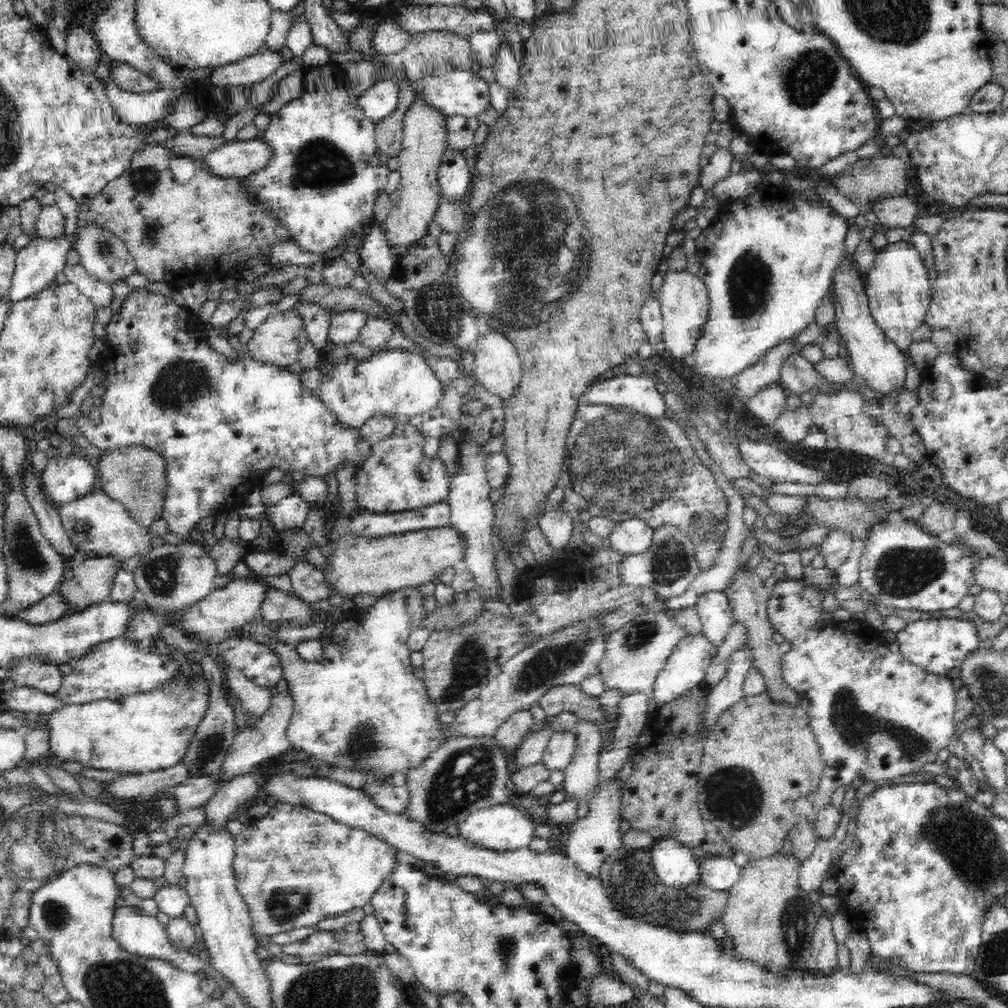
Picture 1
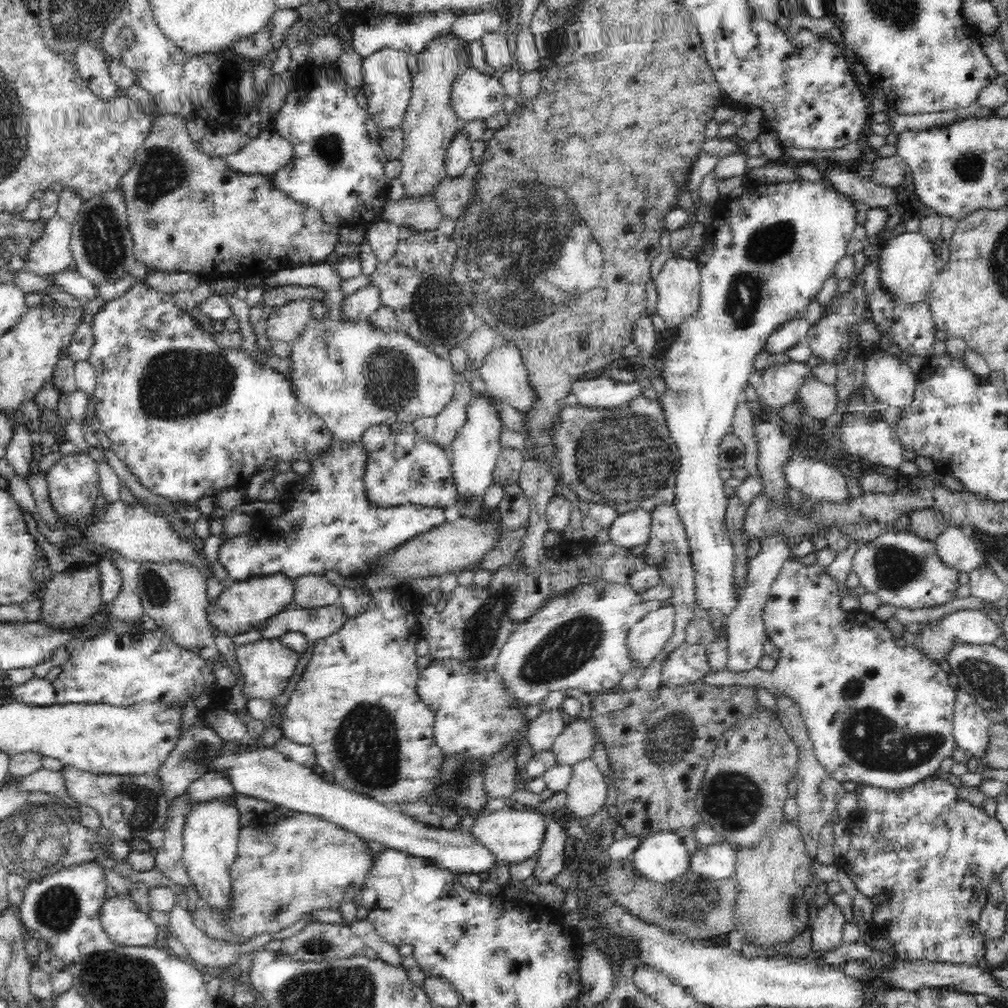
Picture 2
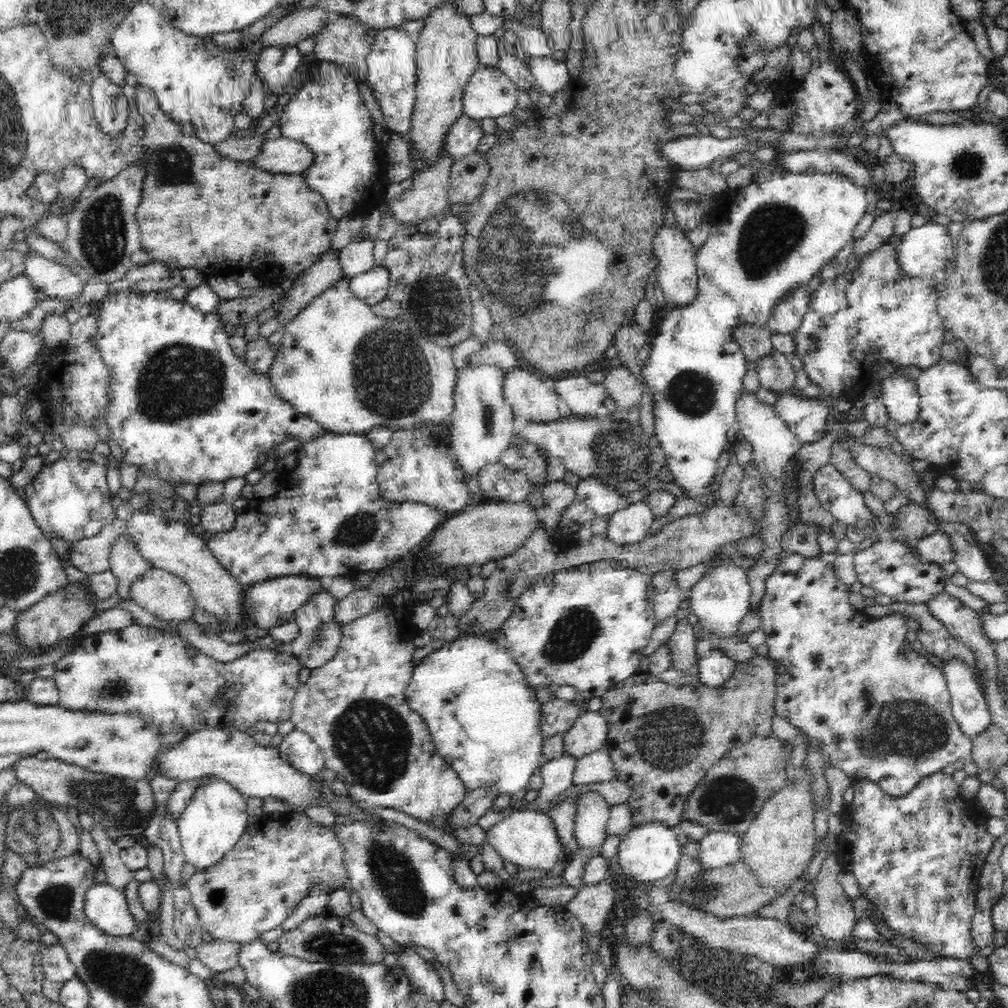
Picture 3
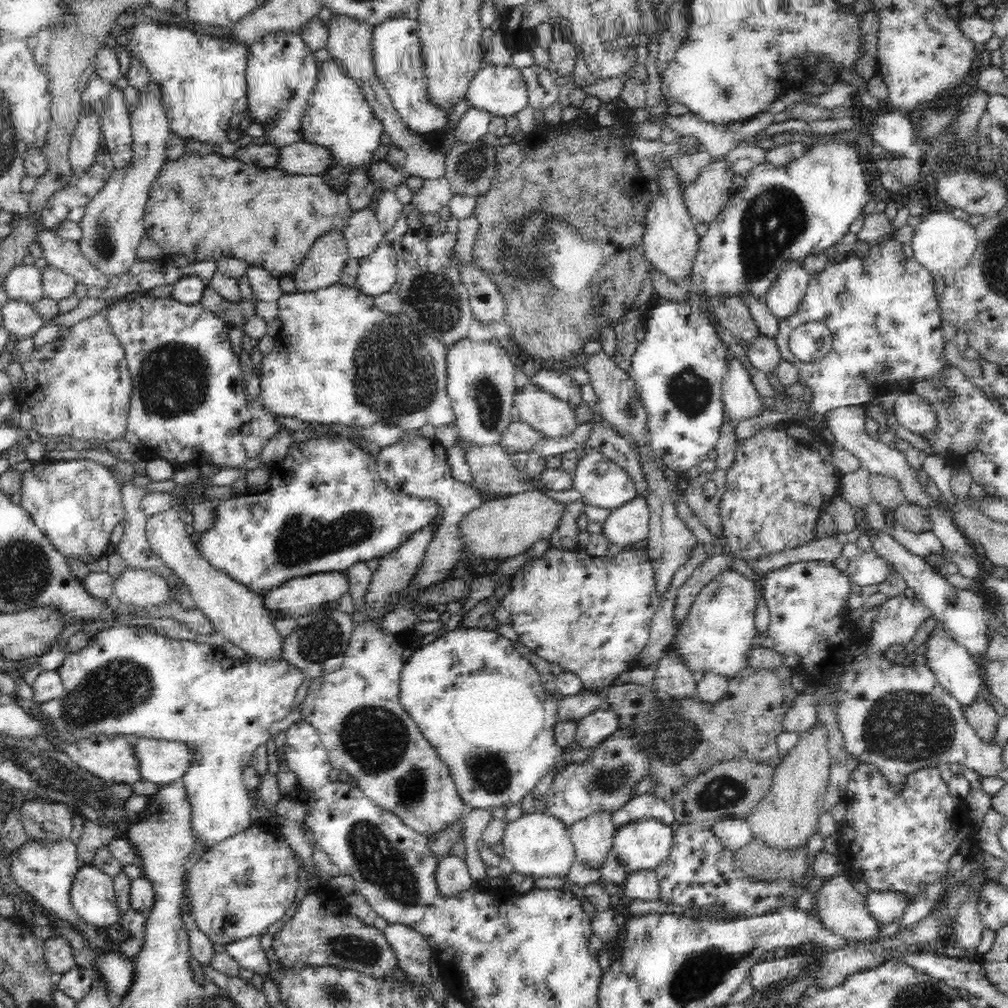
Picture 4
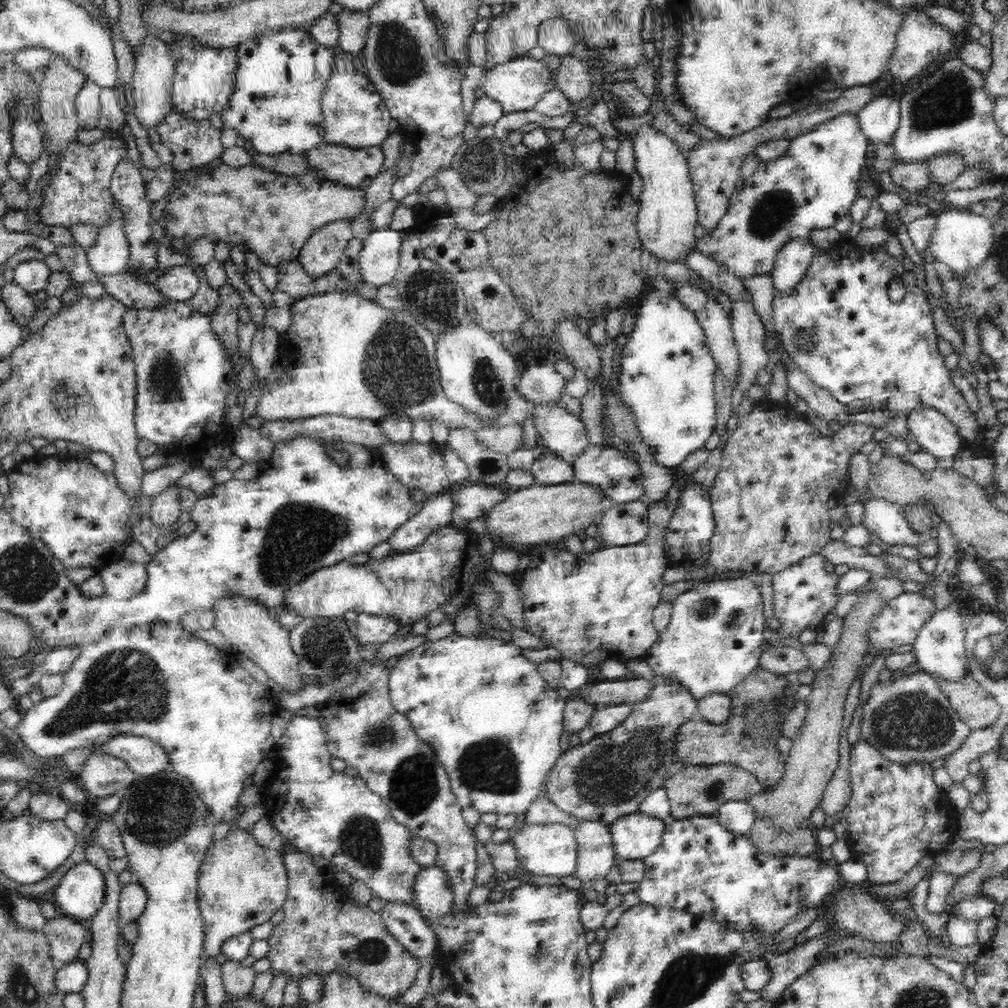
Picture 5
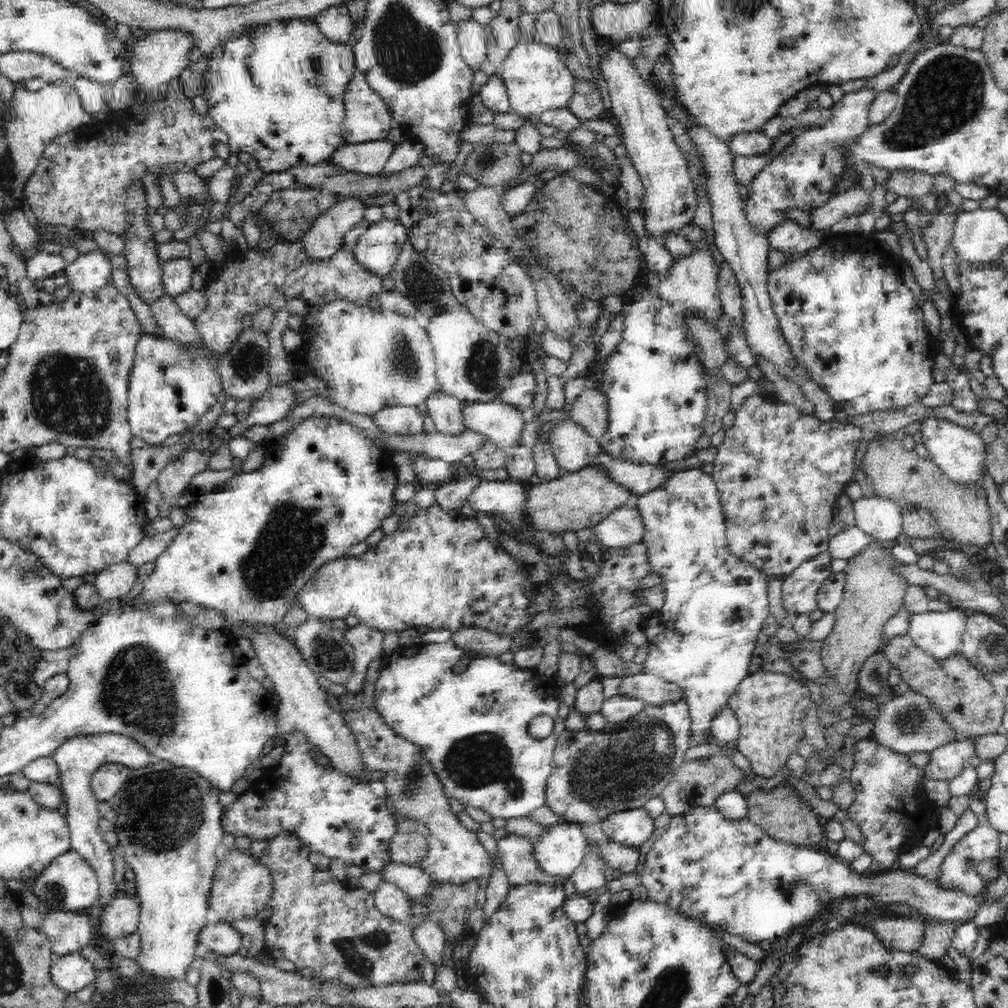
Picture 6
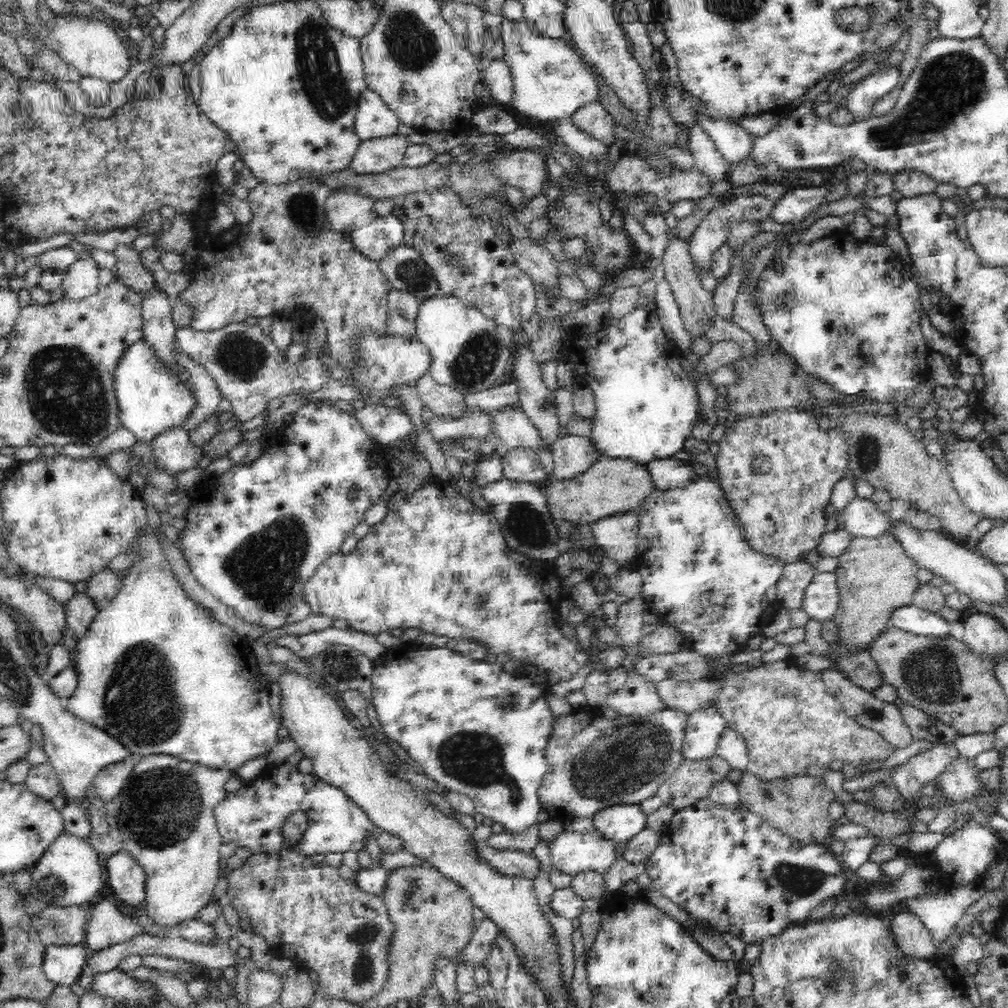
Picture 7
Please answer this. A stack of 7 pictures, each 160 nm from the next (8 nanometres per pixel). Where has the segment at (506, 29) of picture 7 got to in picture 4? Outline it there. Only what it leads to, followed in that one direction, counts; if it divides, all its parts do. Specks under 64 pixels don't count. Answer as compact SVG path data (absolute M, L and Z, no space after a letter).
M512 63L504 66L482 66L468 84L465 97L468 99L469 108L488 111L492 116L501 117L516 115L529 104L528 89L526 89L526 83L521 76L521 69Z

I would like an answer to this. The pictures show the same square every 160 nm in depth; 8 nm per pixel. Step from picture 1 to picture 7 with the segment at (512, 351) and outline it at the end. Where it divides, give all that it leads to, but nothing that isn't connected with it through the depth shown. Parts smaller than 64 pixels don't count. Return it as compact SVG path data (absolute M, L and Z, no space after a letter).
M582 436L558 437L550 448L554 468L549 475L553 480L568 480L584 474L603 454L593 445L591 438Z

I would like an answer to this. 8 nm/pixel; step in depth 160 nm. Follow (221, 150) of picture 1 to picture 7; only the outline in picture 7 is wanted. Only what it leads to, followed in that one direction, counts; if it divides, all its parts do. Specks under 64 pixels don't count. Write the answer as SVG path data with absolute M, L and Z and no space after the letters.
M390 135L361 141L350 160L350 169L356 174L380 174L402 167L409 142L404 135Z

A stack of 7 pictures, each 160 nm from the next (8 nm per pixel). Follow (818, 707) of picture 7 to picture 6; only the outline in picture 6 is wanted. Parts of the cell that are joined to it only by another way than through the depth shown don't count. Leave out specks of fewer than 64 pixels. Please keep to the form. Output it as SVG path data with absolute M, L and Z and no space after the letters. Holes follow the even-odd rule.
M756 671L750 673L728 698L729 706L740 723L737 748L750 763L752 774L772 778L787 766L790 754L797 753L796 744L804 735L802 719L812 704L806 684L785 673ZM642 672L622 678L618 695L628 695L644 702L646 706L662 706L674 699L685 698L684 689L673 682Z

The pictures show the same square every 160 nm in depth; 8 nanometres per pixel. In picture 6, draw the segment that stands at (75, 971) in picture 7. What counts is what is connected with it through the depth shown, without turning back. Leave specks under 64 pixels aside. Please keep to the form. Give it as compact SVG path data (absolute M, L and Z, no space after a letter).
M80 951L55 957L50 969L51 980L64 992L78 992L88 984L92 984L96 970L90 960Z

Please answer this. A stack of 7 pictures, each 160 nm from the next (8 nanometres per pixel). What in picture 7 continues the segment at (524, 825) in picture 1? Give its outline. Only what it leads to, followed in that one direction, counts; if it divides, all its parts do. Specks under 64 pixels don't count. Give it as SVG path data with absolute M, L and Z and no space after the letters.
M563 831L549 848L552 868L572 876L590 870L608 872L618 859L616 842L601 837L597 831Z

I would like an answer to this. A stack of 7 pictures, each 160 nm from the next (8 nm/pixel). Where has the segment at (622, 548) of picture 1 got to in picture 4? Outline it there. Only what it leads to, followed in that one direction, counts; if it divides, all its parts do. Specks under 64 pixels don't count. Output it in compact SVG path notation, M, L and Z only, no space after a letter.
M636 497L612 509L603 522L604 536L618 546L626 547L649 538L650 511L644 497Z

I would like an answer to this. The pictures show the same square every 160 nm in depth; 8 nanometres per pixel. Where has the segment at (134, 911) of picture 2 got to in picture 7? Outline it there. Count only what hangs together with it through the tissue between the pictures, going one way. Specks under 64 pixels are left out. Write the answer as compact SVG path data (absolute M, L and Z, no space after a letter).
M67 832L54 840L30 871L30 894L41 907L87 906L97 898L98 891L103 886L98 853L90 843L74 838Z

